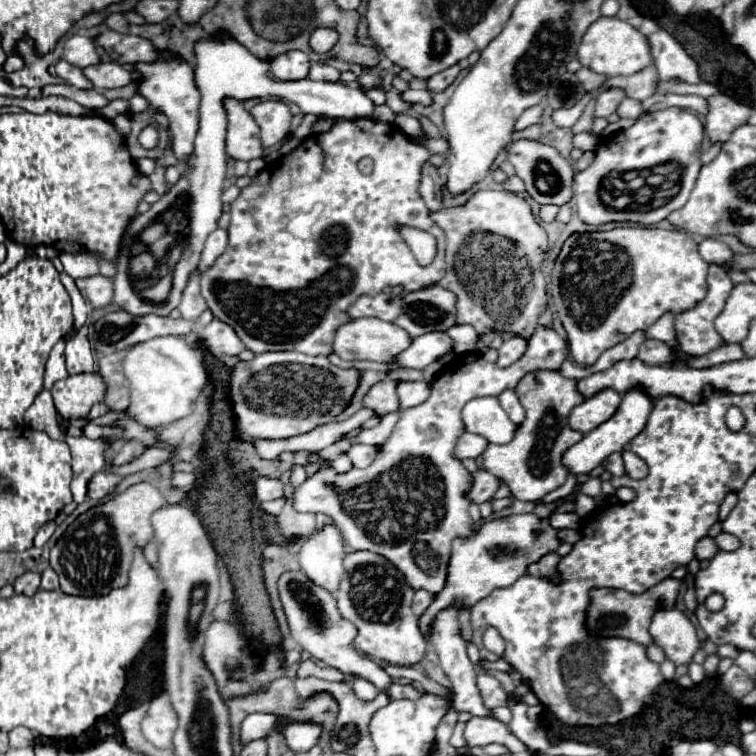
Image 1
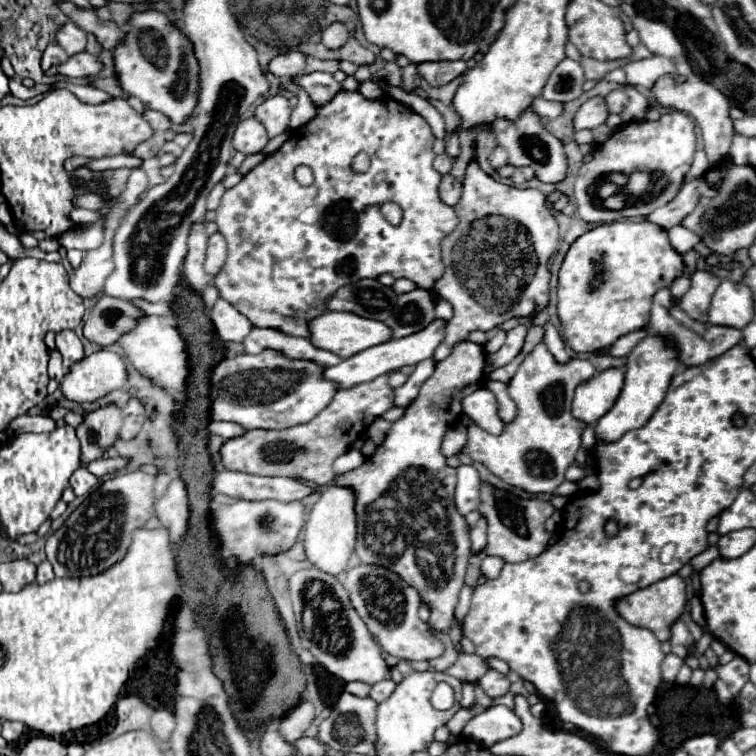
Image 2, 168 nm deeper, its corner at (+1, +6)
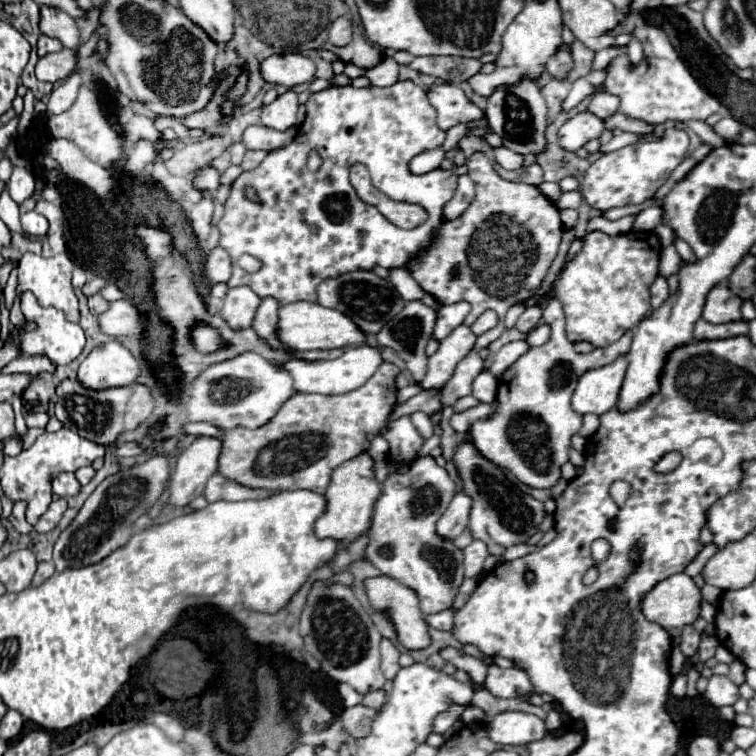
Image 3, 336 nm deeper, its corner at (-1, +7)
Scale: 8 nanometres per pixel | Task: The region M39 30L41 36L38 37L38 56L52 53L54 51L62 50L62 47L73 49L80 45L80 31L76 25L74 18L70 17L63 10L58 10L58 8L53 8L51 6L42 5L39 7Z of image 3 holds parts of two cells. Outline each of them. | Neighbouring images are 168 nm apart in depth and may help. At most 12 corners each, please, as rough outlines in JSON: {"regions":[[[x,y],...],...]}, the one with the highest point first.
{"regions":[[[39,7],[41,34],[65,48],[81,43],[75,19],[58,8]],[[45,34],[38,37],[38,56],[62,50],[62,42]]]}

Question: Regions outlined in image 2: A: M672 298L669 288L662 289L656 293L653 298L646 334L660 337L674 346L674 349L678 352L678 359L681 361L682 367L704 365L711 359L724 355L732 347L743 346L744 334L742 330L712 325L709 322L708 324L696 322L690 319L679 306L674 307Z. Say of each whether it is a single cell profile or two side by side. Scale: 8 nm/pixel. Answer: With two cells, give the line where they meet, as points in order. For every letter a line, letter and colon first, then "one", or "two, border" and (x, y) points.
A: one

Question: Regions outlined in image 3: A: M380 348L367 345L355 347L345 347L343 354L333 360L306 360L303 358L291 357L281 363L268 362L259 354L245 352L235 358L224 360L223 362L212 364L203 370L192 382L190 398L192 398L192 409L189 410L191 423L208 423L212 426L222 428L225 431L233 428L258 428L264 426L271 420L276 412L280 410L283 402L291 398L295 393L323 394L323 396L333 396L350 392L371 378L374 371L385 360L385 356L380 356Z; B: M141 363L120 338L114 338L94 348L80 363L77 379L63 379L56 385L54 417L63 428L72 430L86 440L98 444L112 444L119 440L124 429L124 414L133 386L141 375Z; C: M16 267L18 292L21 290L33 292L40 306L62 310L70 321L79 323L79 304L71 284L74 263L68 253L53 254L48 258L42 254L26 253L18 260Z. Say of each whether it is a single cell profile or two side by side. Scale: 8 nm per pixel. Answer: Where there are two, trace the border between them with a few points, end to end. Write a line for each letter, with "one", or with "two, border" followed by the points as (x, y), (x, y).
A: two, border (281, 363), (280, 367), (289, 374), (296, 392)
B: two, border (76, 379), (93, 389), (132, 386)
C: one

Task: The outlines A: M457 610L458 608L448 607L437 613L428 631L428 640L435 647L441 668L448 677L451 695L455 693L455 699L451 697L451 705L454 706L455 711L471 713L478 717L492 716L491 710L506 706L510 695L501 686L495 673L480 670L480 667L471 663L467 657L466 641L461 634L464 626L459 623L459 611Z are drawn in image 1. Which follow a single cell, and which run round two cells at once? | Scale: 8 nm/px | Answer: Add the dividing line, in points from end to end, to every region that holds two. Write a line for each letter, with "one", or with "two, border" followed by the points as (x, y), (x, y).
A: two, border (480, 670), (477, 673), (475, 682), (482, 702), (490, 710)

